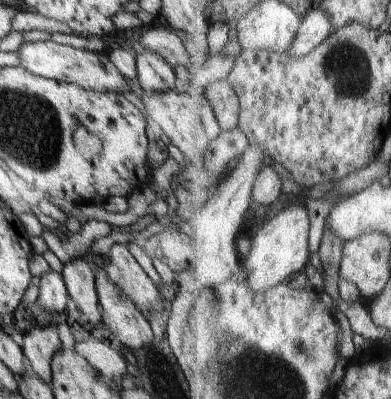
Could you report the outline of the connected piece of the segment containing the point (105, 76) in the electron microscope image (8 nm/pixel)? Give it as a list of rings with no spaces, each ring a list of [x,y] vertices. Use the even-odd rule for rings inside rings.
[[[51,41],[22,44],[18,52],[19,65],[23,67],[23,70],[27,70],[31,74],[57,81],[67,81],[81,88],[93,90],[93,92],[122,93],[131,89],[129,81],[113,66],[113,62],[111,62],[107,52],[75,49],[75,47]]]

